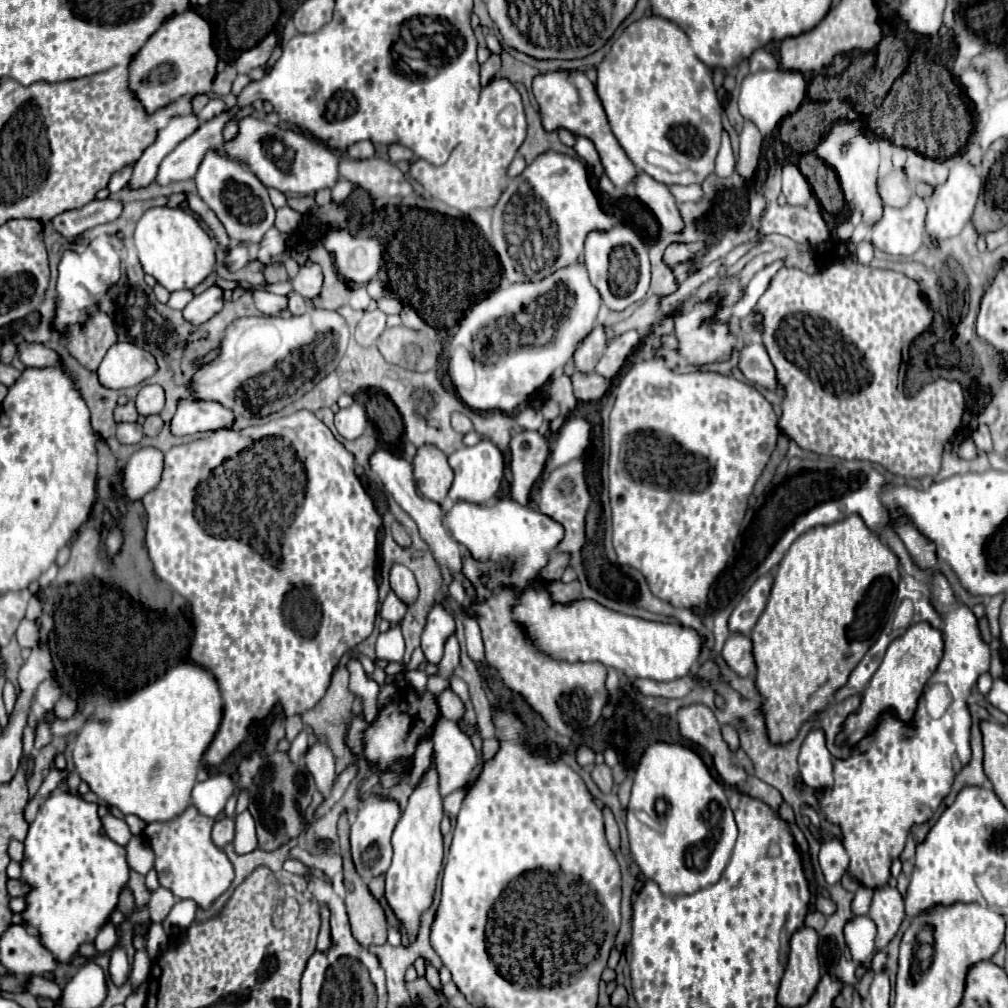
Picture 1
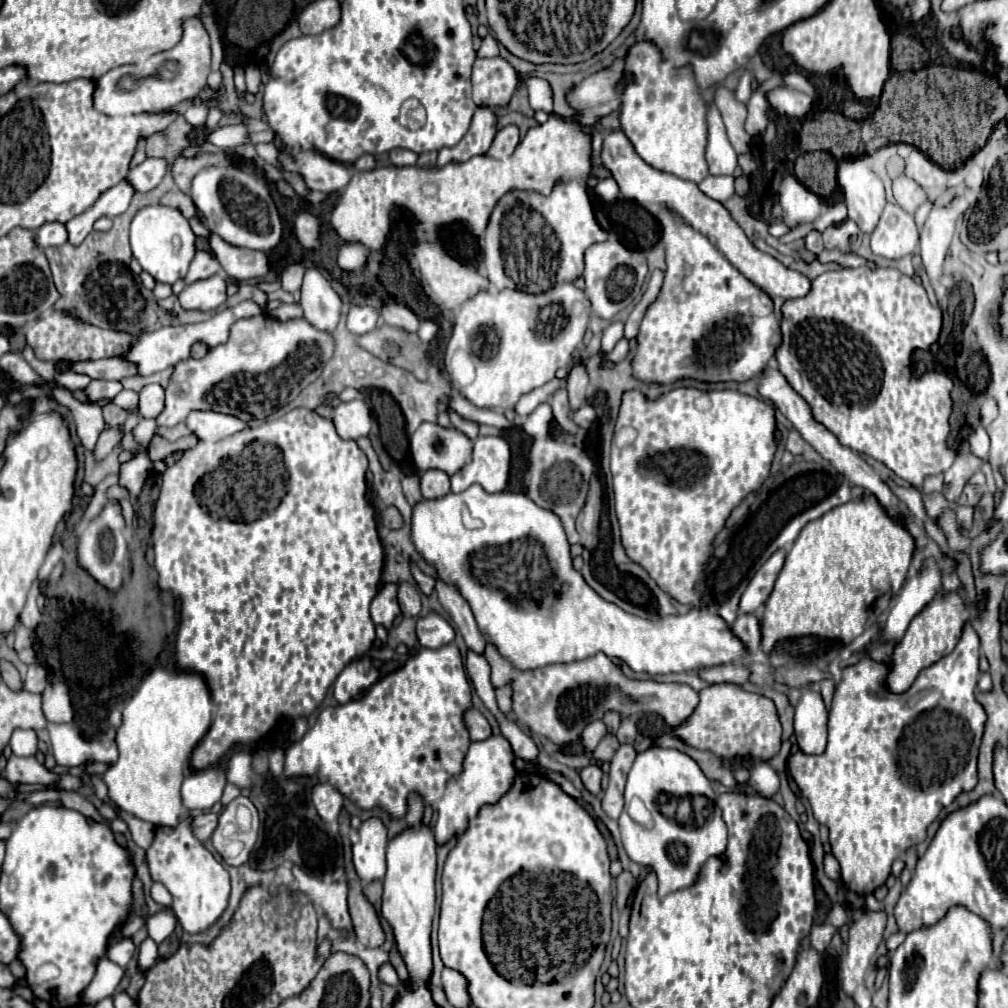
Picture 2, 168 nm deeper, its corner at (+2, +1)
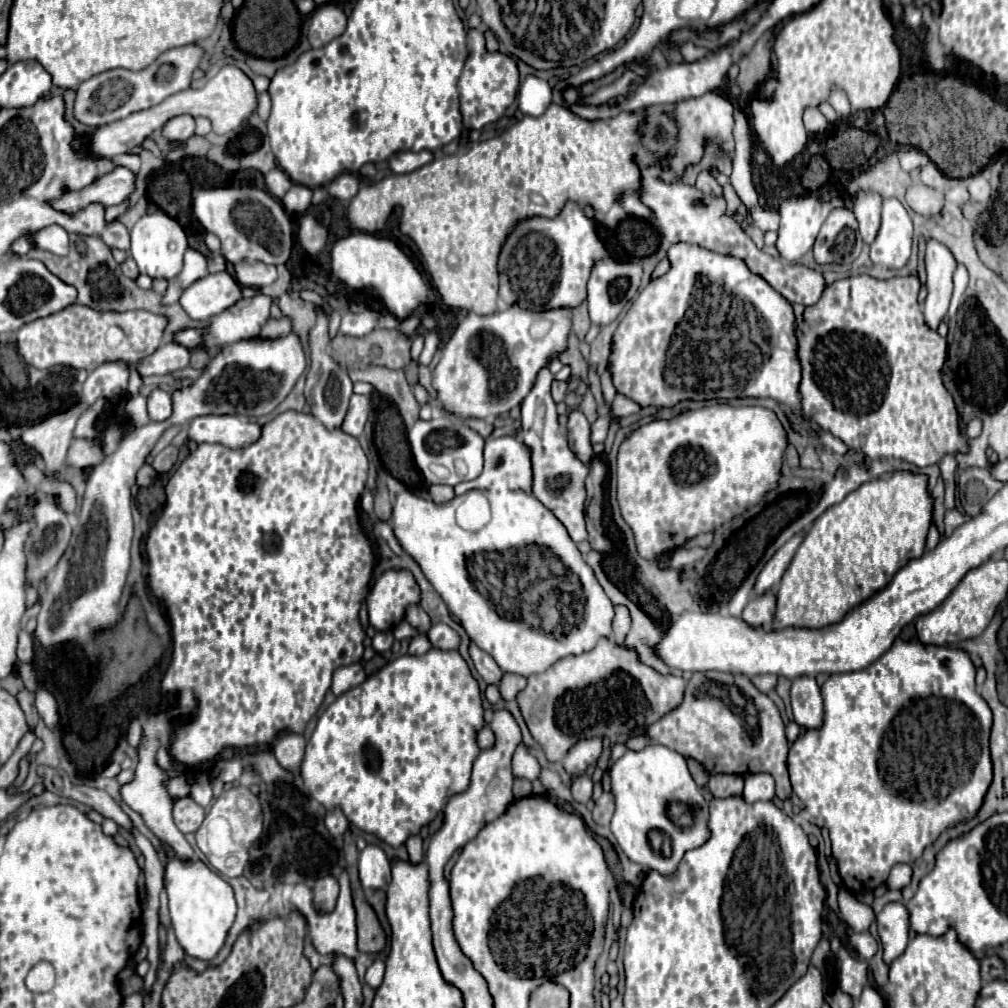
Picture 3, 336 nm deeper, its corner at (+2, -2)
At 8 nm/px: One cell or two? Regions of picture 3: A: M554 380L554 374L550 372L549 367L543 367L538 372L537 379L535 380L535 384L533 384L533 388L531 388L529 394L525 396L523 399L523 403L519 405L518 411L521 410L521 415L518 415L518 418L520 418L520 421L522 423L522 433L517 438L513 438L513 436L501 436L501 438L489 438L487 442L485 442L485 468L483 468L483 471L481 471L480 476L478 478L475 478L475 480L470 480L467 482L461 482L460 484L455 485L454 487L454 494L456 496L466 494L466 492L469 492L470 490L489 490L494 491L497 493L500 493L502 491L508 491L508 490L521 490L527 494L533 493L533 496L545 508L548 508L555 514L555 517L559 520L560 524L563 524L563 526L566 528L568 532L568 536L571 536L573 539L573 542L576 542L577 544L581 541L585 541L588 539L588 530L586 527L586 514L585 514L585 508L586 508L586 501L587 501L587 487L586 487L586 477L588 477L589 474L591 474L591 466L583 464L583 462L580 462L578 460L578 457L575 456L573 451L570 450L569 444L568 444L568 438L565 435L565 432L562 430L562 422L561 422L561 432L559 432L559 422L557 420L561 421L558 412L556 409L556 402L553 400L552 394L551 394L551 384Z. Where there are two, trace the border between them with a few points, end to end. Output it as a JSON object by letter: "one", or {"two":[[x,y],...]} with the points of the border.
{"A":{"two":[[520,437],[530,452],[532,492]]}}

